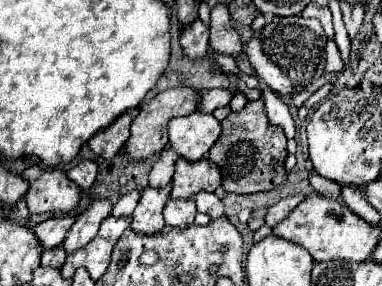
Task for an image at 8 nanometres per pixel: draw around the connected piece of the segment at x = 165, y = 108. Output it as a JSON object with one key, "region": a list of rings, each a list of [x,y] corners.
{"region":[[[175,87],[175,89],[169,89],[169,91],[163,91],[159,93],[157,97],[153,97],[149,103],[145,103],[139,111],[139,115],[133,119],[133,125],[131,125],[131,137],[125,145],[125,151],[131,159],[147,159],[149,155],[153,153],[161,153],[167,143],[169,143],[169,131],[167,131],[167,123],[171,121],[171,117],[177,117],[177,115],[191,115],[193,111],[197,111],[197,105],[199,105],[199,99],[201,99],[201,93],[193,87]]]}

